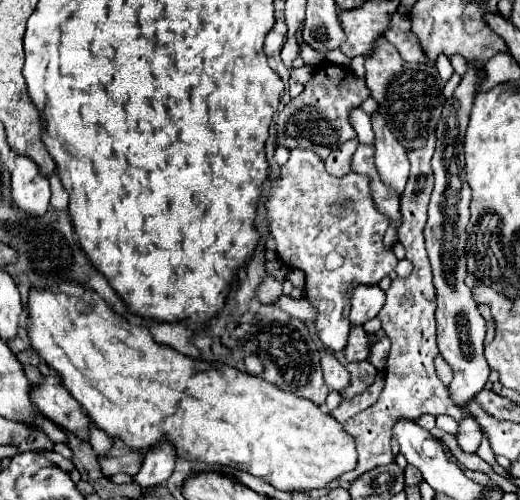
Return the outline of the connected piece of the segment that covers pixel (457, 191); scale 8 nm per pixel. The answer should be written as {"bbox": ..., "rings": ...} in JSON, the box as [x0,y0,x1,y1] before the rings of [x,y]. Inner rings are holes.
{"bbox":[425,63,489,453],"rings":[[[471,63],[471,69],[463,75],[459,87],[453,97],[445,103],[441,121],[437,125],[437,149],[431,159],[435,189],[429,203],[429,219],[425,225],[425,245],[433,269],[433,285],[437,289],[437,345],[443,359],[453,369],[453,381],[449,385],[449,393],[453,401],[463,409],[463,419],[457,421],[457,443],[465,453],[475,453],[481,443],[481,427],[477,419],[469,413],[467,403],[473,399],[487,383],[489,365],[483,355],[483,339],[485,339],[485,319],[479,315],[477,305],[471,297],[471,289],[463,283],[467,275],[465,267],[465,227],[469,223],[469,201],[471,189],[465,181],[465,129],[469,123],[469,113],[473,107],[473,95],[477,81],[483,79],[483,71]]]}

